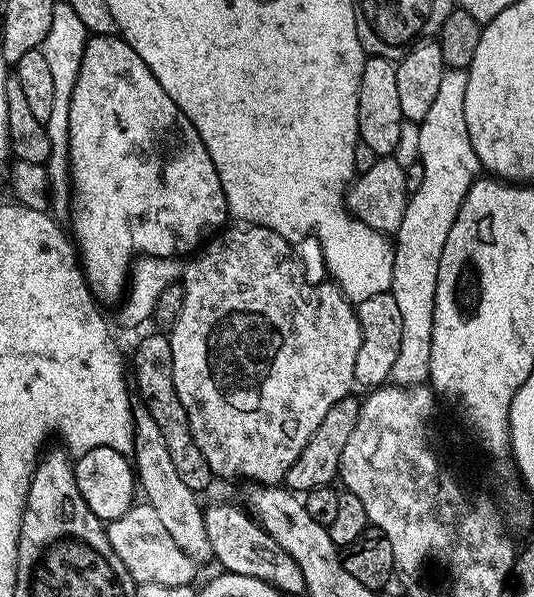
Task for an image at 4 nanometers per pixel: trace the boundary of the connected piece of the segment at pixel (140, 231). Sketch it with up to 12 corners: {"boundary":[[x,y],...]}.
{"boundary":[[117,34],[68,106],[99,301],[227,223],[193,120]]}

